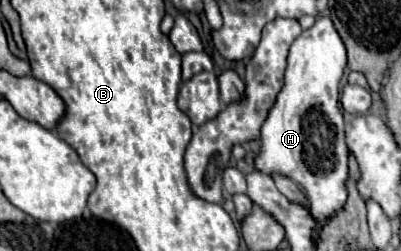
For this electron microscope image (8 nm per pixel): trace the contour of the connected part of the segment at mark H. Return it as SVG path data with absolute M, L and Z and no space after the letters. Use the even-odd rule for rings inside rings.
M317 17L315 25L303 31L291 45L287 57L287 69L283 87L269 109L265 123L259 133L259 151L255 153L255 169L265 175L283 175L295 181L311 199L311 213L317 221L327 221L339 211L343 211L347 203L347 179L349 179L349 147L345 143L345 119L343 109L339 105L339 81L347 67L345 45L335 31L329 17Z

